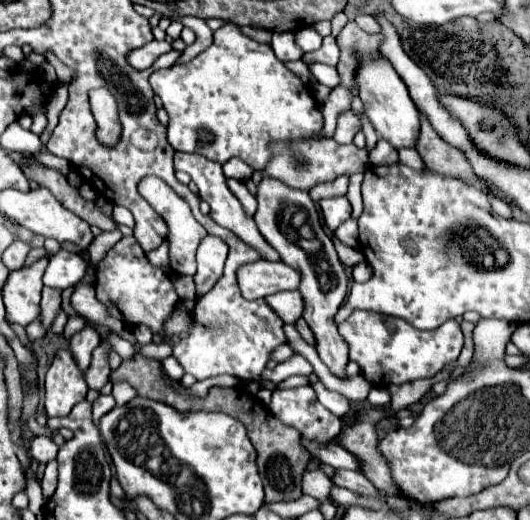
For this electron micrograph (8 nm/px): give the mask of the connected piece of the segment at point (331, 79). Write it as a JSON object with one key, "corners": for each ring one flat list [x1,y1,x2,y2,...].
{"corners":[[311,63,311,75,319,83,329,85,329,87,337,87,341,83,337,69,335,67,329,67,329,65,323,65,323,63]]}

